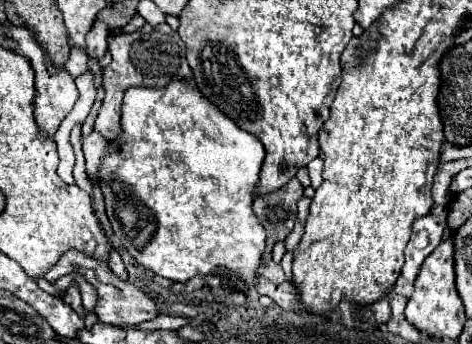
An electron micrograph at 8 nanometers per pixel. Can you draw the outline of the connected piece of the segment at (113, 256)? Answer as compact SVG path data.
M112 248L110 252L109 267L111 267L113 273L115 273L115 275L117 275L121 280L127 281L128 274L124 263L121 256L114 248Z

